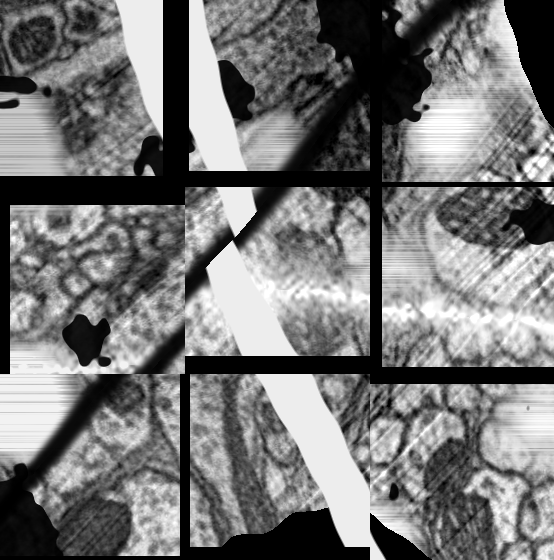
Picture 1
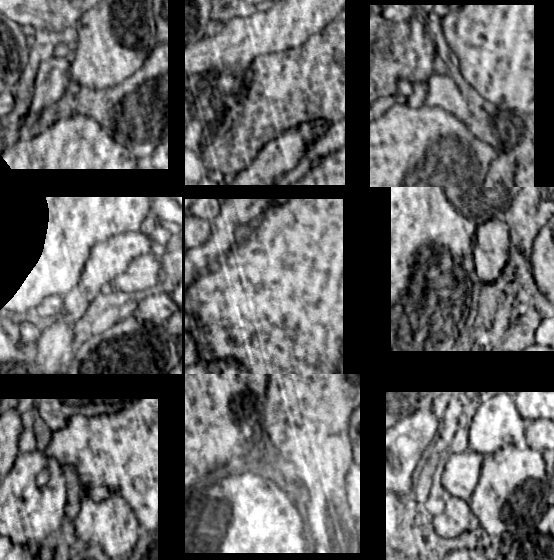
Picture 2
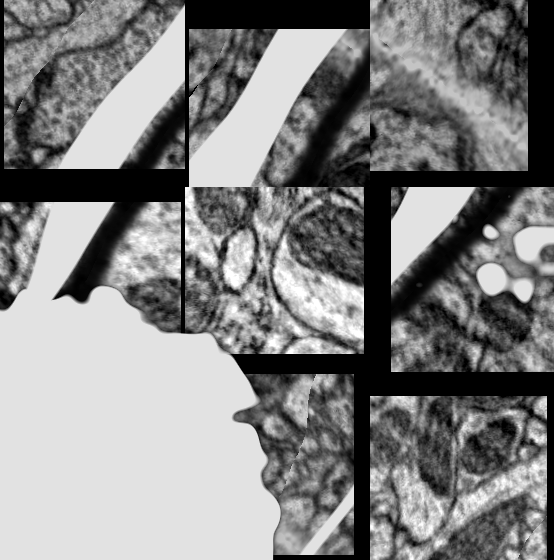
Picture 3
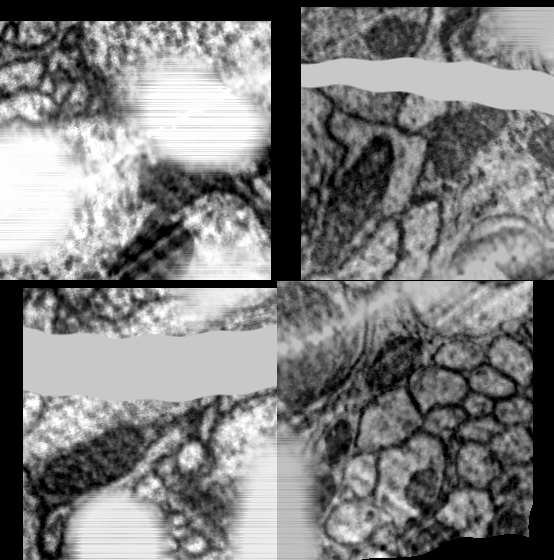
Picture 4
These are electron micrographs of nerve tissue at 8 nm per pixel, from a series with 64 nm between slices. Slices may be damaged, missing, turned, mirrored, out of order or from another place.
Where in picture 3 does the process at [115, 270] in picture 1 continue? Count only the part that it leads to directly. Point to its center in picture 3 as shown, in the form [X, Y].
[341, 411]

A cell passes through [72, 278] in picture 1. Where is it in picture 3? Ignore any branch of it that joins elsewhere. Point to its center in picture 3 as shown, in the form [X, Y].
[331, 442]

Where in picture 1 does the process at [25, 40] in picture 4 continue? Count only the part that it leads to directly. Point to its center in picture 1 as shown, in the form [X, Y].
[14, 310]

